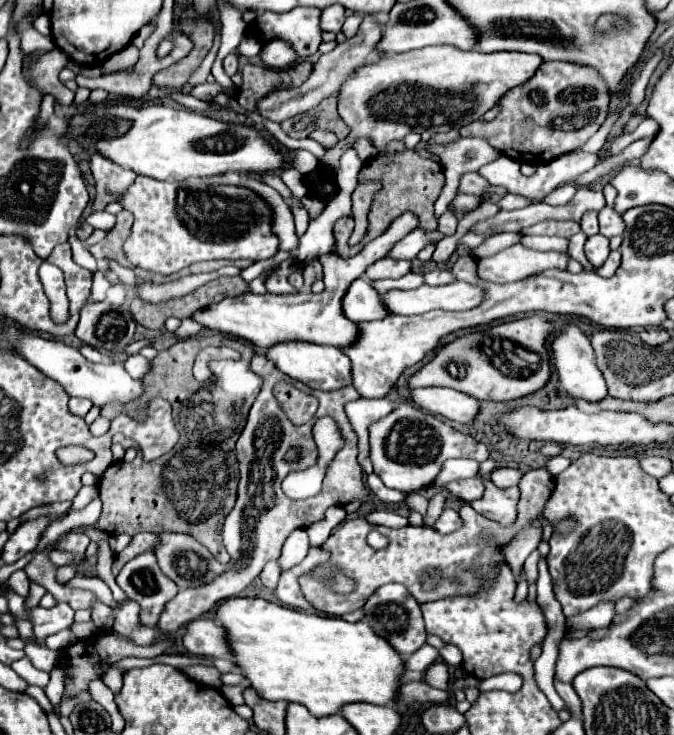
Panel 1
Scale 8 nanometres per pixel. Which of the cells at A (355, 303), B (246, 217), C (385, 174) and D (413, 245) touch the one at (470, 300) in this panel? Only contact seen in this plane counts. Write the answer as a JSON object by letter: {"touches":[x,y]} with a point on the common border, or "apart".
{"A":{"touches":[383,305]},"B":"apart","C":"apart","D":"apart"}

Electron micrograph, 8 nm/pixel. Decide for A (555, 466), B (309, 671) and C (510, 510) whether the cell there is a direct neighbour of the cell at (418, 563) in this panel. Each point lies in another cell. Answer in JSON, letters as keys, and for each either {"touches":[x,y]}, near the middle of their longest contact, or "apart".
{"A":{"touches":[548,472]},"B":{"touches":[328,614]},"C":{"touches":[497,521]}}

